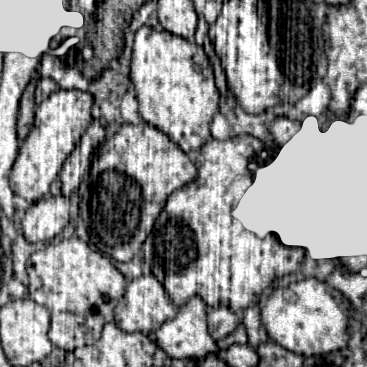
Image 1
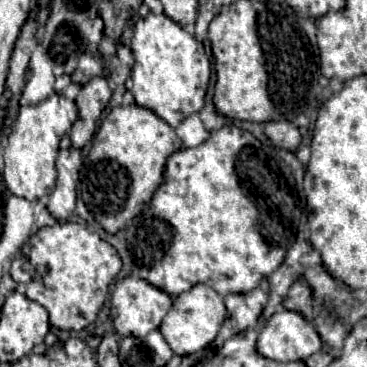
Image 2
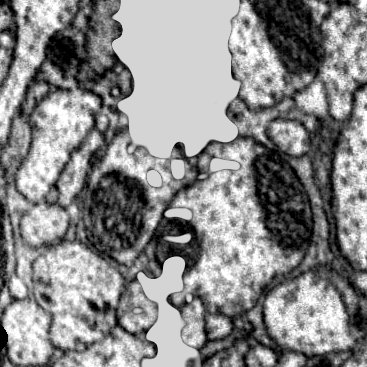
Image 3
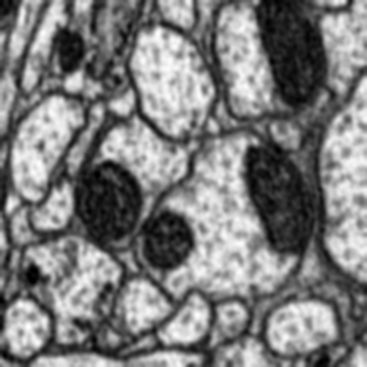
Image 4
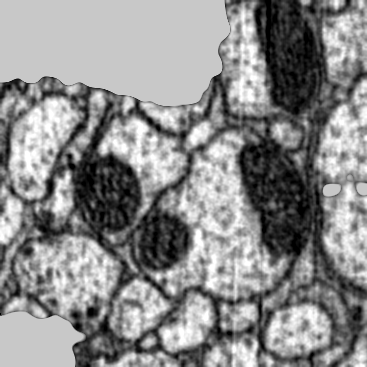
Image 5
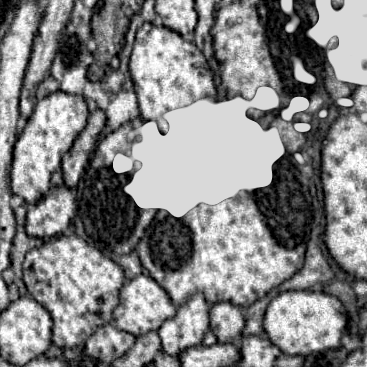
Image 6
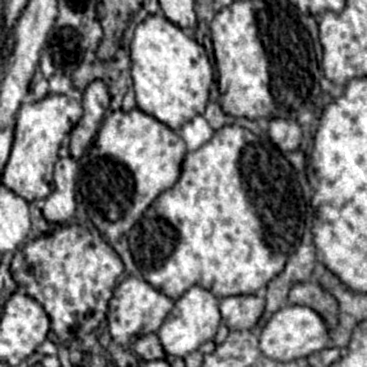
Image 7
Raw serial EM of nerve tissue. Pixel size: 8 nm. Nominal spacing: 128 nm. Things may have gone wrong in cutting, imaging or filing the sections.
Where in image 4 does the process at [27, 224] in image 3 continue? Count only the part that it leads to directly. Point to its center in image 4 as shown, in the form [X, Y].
[52, 216]

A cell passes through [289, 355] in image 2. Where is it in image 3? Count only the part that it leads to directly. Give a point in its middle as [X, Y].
[310, 315]

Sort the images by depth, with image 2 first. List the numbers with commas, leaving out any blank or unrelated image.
2, 7, 5, 4, 6, 1, 3

